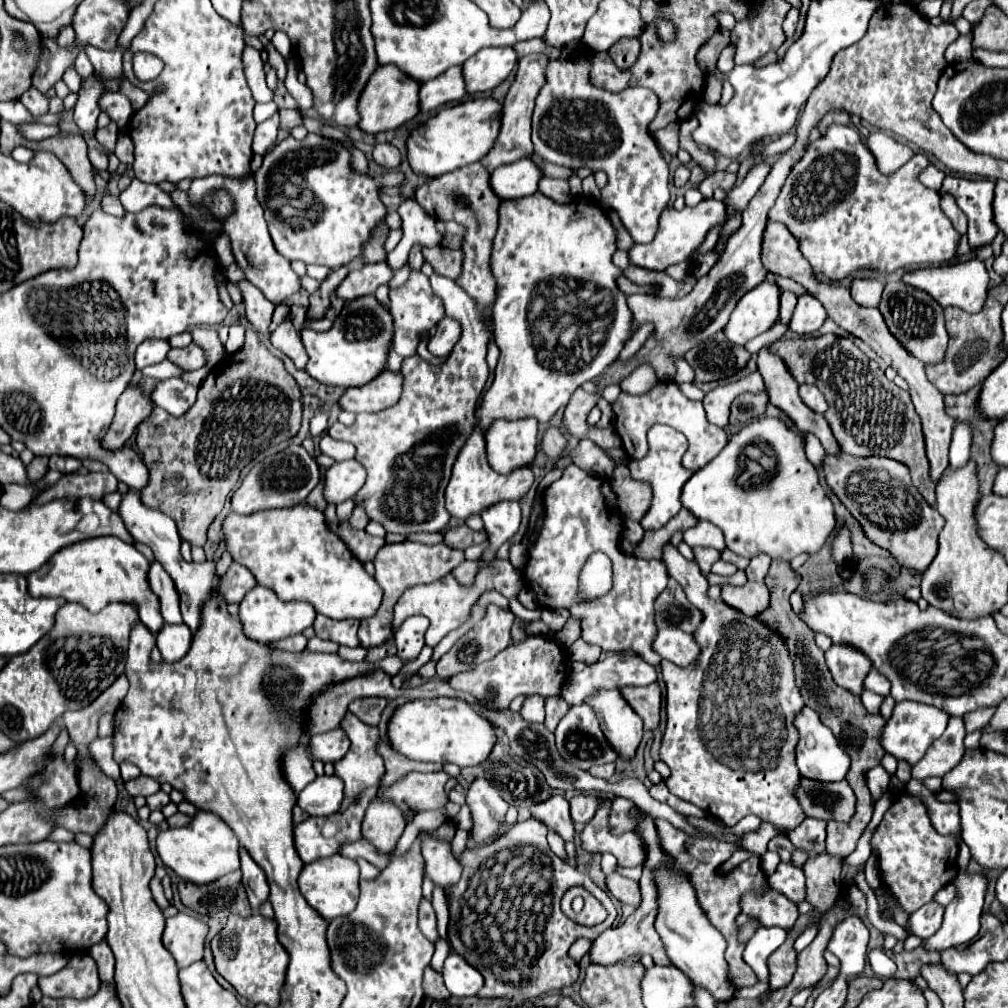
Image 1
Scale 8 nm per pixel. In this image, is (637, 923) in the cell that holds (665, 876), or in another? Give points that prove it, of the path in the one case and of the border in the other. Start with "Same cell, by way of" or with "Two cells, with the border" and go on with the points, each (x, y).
Two cells, with the border (643, 869), (653, 871), (655, 876), (659, 893), (655, 931), (658, 931), (662, 939), (663, 947), (665, 947), (670, 962)

